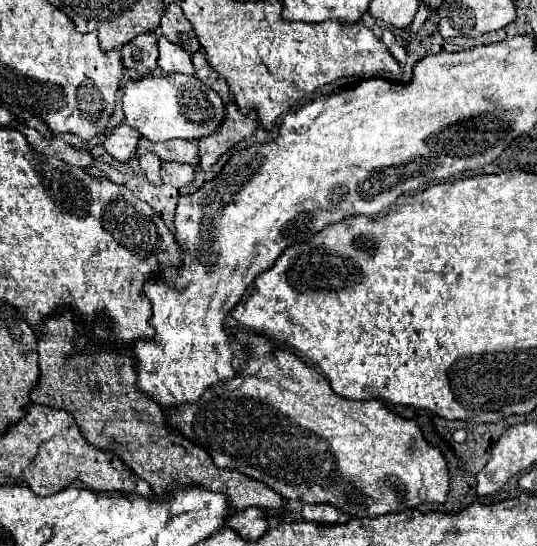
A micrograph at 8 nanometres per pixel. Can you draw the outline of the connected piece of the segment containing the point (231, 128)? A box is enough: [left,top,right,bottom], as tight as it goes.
[198,102,258,170]

